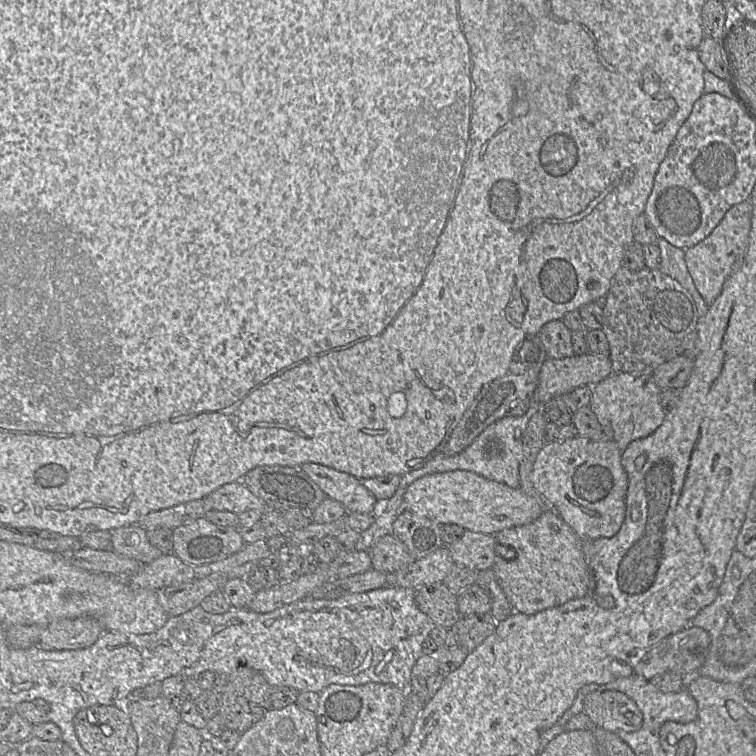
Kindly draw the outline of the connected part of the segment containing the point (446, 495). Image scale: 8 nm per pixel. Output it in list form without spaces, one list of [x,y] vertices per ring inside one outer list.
[[[453,470],[421,477],[411,483],[404,494],[404,511],[412,511],[440,525],[457,524],[465,530],[491,535],[506,528],[531,523],[543,513],[545,507],[546,504],[541,499],[526,495],[520,488],[513,489],[466,470]]]

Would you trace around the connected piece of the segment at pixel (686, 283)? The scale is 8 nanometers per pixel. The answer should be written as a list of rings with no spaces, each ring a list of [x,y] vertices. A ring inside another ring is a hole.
[[[659,238],[657,244],[661,254],[661,263],[658,270],[677,280],[691,294],[695,301],[699,317],[704,317],[708,312],[709,306],[696,289],[687,269],[685,250],[671,245],[663,238]]]

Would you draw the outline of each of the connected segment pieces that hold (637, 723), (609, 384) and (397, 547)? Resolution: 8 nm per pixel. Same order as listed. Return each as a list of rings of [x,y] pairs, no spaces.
[[[616,690],[588,694],[584,699],[583,712],[597,727],[610,732],[635,732],[643,723],[643,715],[637,704],[626,694]]]
[[[614,373],[593,387],[593,395],[588,407],[594,412],[601,424],[604,437],[615,442],[620,451],[623,451],[632,441],[649,436],[662,424],[666,412],[659,402],[660,391],[661,389],[655,383],[652,375]]]
[[[392,534],[378,539],[367,552],[372,569],[386,574],[402,570],[415,561],[406,545]]]

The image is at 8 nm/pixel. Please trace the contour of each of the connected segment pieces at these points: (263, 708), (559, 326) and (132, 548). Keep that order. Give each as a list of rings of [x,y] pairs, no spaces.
[[[239,666],[220,694],[218,714],[228,730],[243,734],[270,710],[272,686],[256,669]]]
[[[562,320],[546,323],[538,334],[548,359],[564,359],[574,355],[571,331]]]
[[[129,525],[111,531],[111,551],[147,564],[163,553],[154,547],[147,538],[145,529],[138,525]]]

